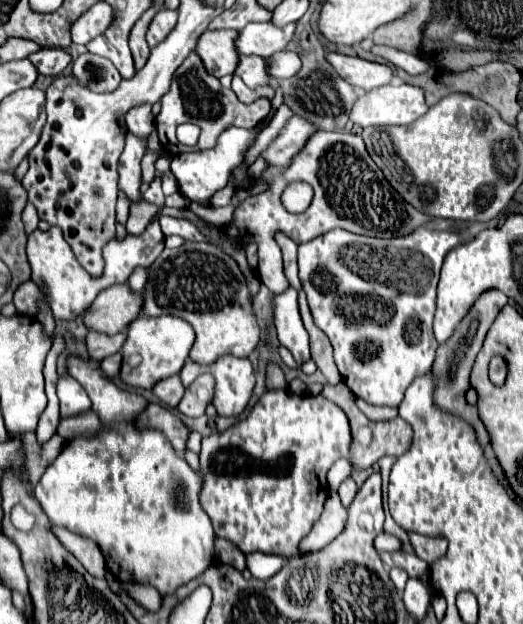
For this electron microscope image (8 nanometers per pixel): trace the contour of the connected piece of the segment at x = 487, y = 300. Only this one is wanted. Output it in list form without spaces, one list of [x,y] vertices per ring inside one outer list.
[[[495,288],[483,292],[477,302],[471,306],[471,310],[467,312],[467,316],[457,324],[457,328],[451,334],[451,340],[447,340],[447,344],[439,344],[437,348],[437,356],[433,362],[431,372],[439,372],[439,380],[435,380],[435,404],[439,404],[441,408],[445,408],[445,412],[455,412],[455,416],[459,416],[461,420],[467,420],[467,424],[471,424],[471,428],[475,428],[477,440],[483,448],[489,446],[489,434],[483,426],[483,422],[479,420],[477,414],[477,406],[469,406],[465,402],[465,392],[469,390],[469,374],[471,374],[471,366],[475,362],[477,352],[483,346],[483,338],[487,334],[487,330],[491,328],[495,316],[499,314],[499,310],[507,304],[507,296]]]

